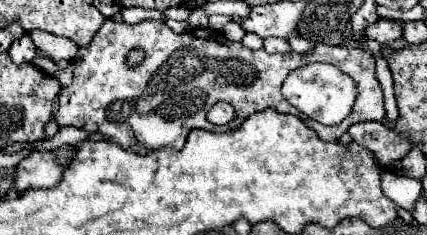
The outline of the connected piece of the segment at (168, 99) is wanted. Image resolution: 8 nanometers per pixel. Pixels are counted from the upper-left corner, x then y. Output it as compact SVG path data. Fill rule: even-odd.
M107 18L105 24L99 28L97 36L87 48L79 48L75 60L71 60L73 66L73 82L69 86L63 86L59 90L59 112L55 116L55 122L59 126L75 126L85 132L99 132L119 146L127 148L129 146L129 126L133 136L137 138L139 144L143 144L149 150L159 150L159 148L181 148L185 144L187 134L193 128L203 128L203 130L213 130L213 132L227 132L235 130L249 114L259 112L267 106L273 106L277 112L283 114L295 114L299 116L307 126L317 130L317 134L323 140L339 140L343 132L351 124L365 122L365 120L385 120L386 110L384 106L384 95L379 81L376 78L375 56L371 50L361 50L361 48L345 48L345 46L327 46L327 44L317 44L311 52L305 54L295 54L295 52L283 52L283 54L267 54L265 50L249 50L241 42L231 42L227 40L221 32L209 30L209 28L191 28L183 34L175 34L163 20L143 20L139 24L125 24L125 22L115 22L113 18ZM137 48L145 54L145 58L129 66L127 64L127 54ZM309 62L327 62L349 74L355 84L357 84L357 102L353 112L337 126L323 126L319 122L313 122L305 118L297 108L289 108L289 102L281 94L281 84L287 78L287 74L303 64ZM217 102L229 102L235 108L235 118L225 124L209 124L207 112L213 104Z

